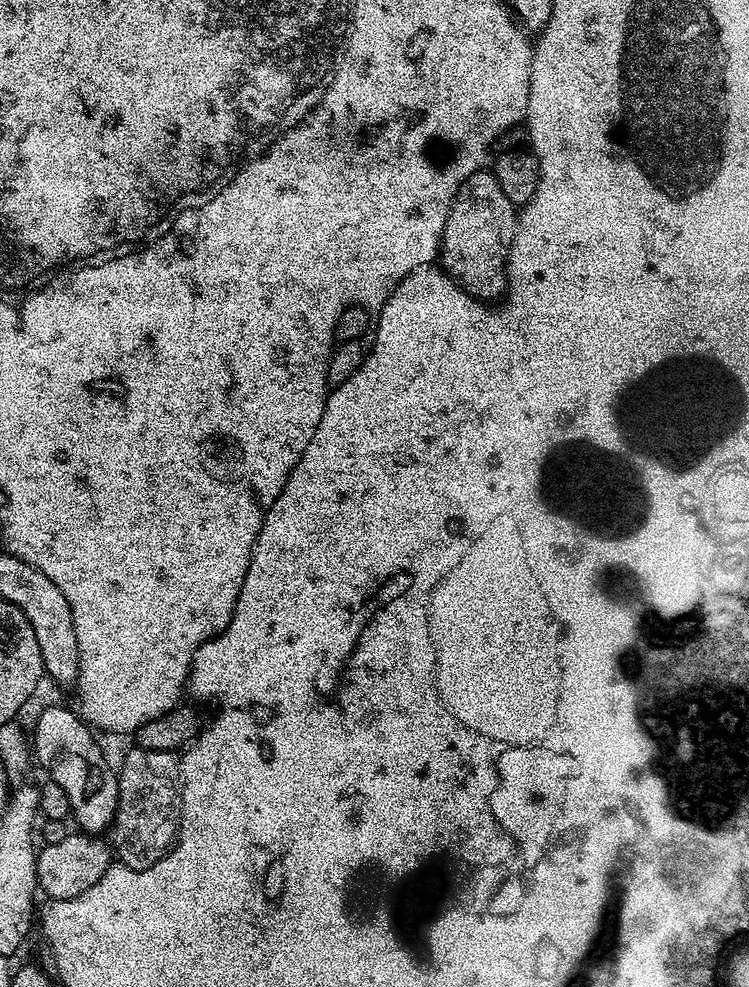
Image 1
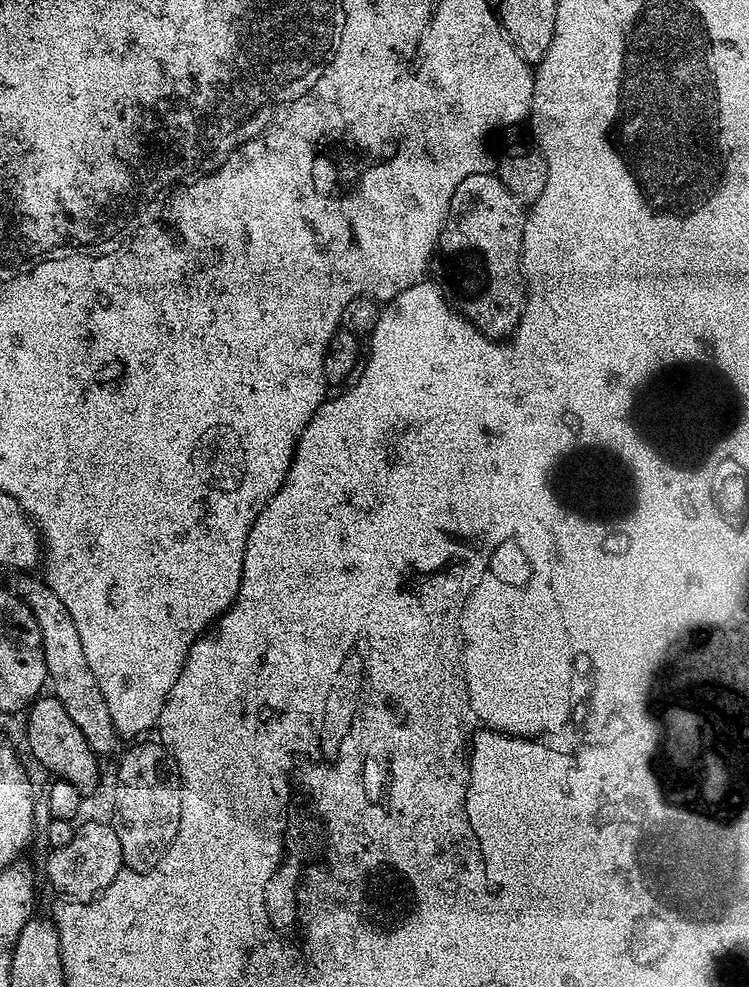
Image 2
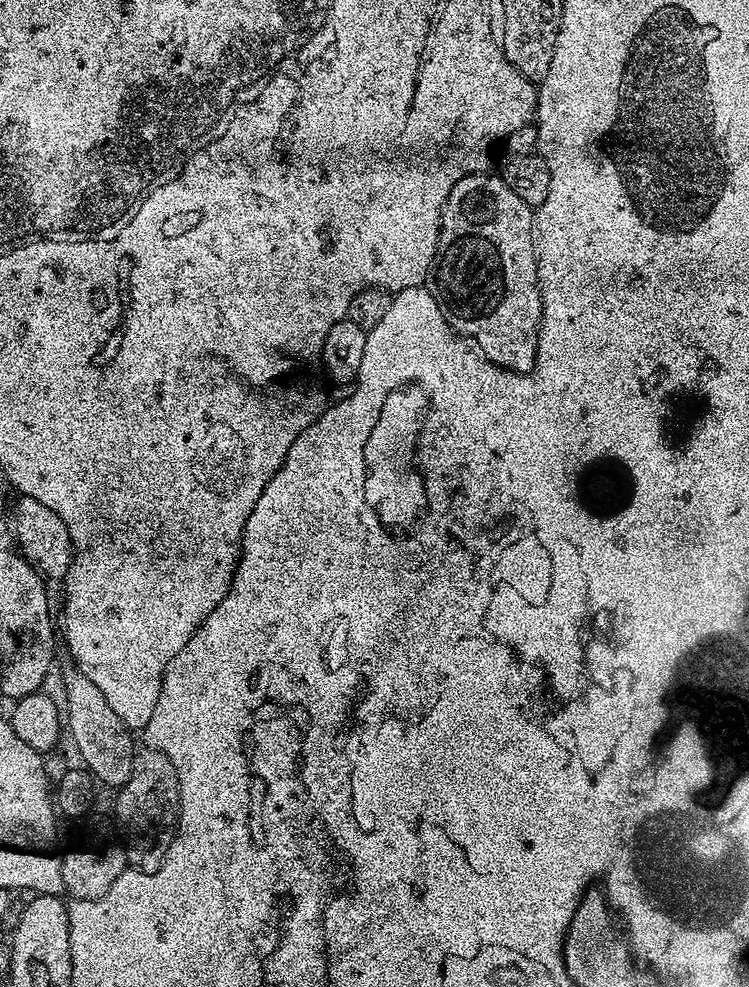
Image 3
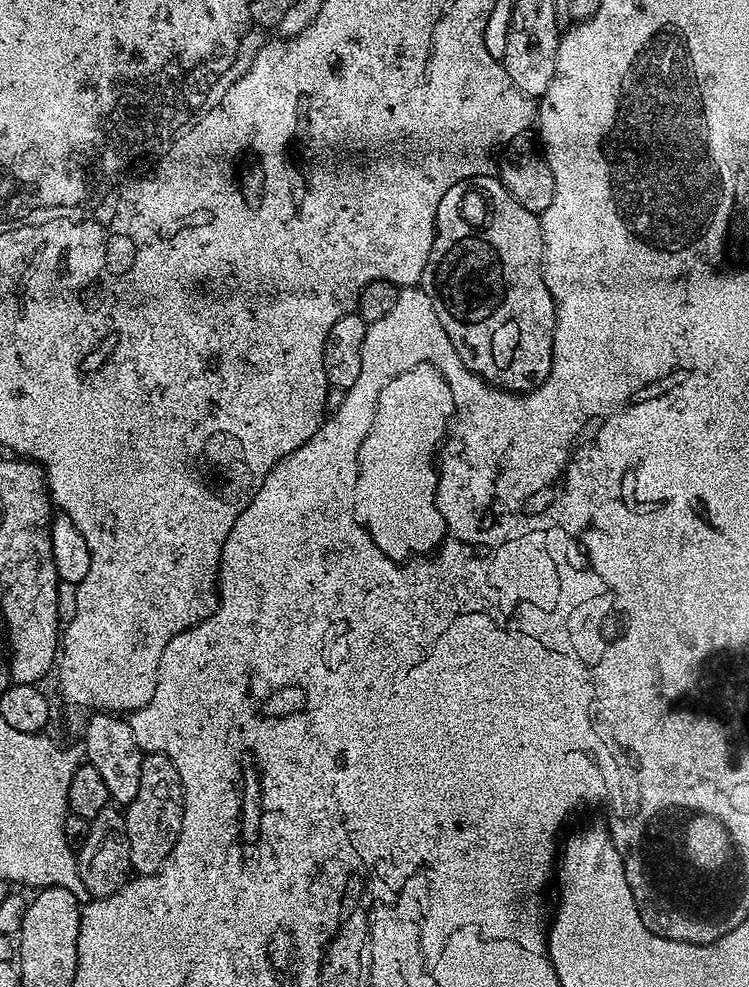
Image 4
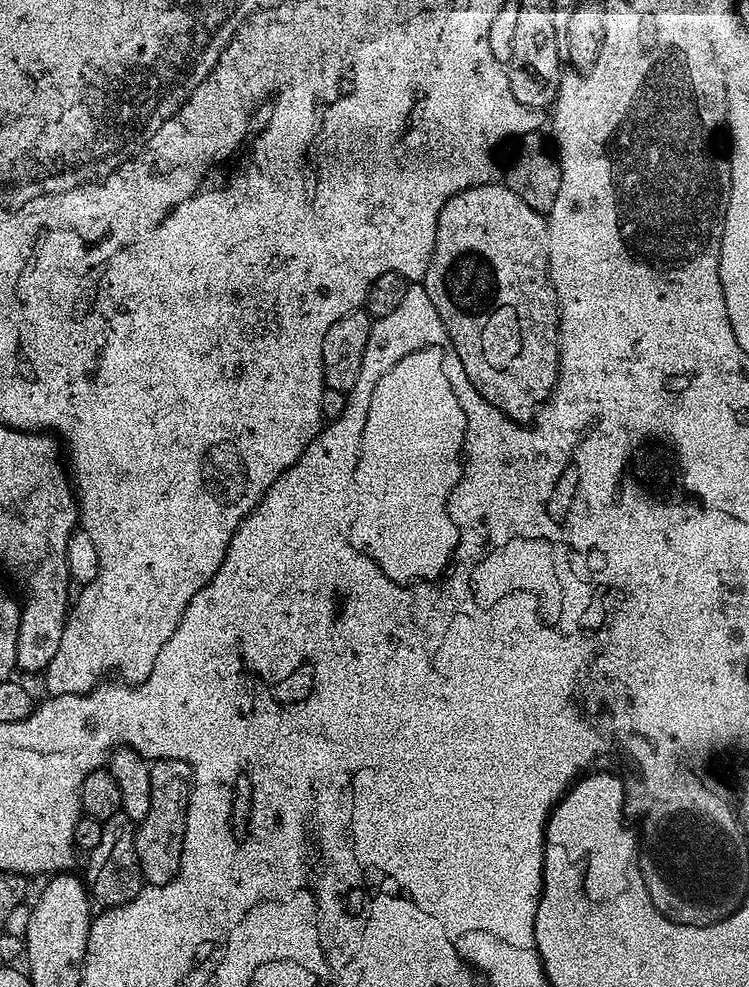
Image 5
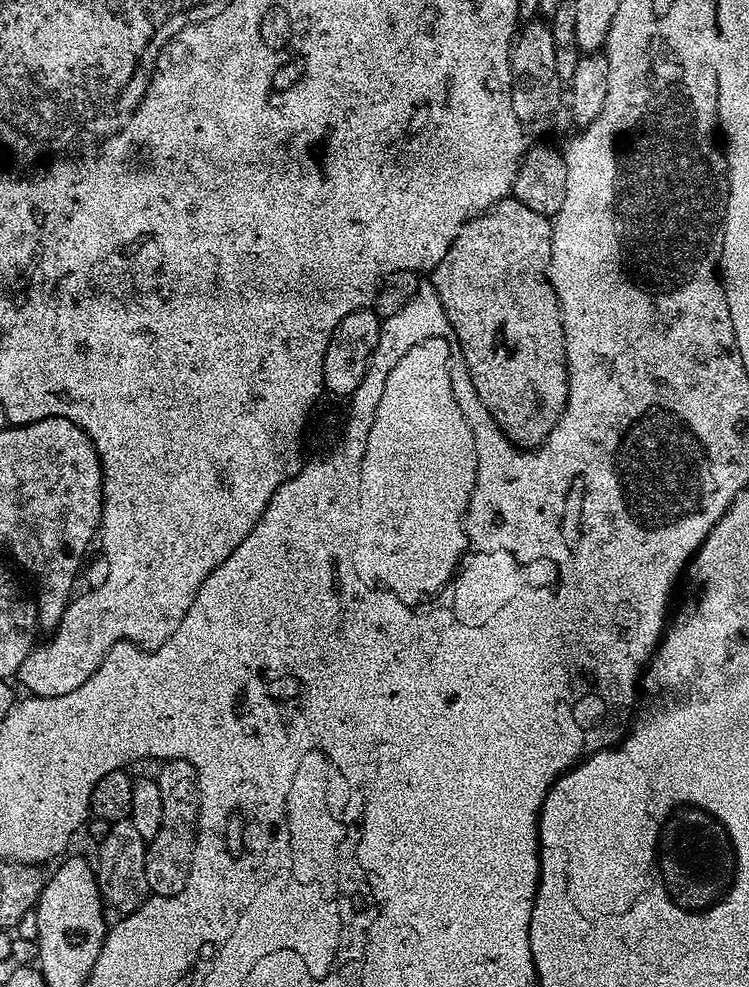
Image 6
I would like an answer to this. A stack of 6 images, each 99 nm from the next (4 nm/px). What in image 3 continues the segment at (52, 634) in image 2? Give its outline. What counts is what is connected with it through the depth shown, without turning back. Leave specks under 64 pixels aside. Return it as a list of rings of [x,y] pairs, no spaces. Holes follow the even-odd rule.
[[[68,666],[64,672],[64,700],[62,696],[62,708],[66,713],[66,732],[72,735],[72,744],[76,747],[76,752],[81,756],[83,767],[92,773],[93,777],[101,785],[109,784],[112,790],[118,790],[130,778],[130,770],[134,770],[134,758],[138,751],[138,745],[132,741],[134,736],[133,729],[127,728],[122,722],[122,718],[118,718],[118,714],[114,714],[114,709],[110,706],[110,702],[106,702],[106,697],[102,695],[102,690],[98,690],[98,686],[94,686],[94,682],[90,682],[80,669],[75,666]]]

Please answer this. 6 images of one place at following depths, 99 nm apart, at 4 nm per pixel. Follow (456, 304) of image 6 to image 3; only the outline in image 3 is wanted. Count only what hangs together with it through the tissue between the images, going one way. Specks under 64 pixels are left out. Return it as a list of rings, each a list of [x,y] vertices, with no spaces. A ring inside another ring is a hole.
[[[477,174],[467,176],[450,190],[450,198],[446,198],[443,208],[440,210],[440,237],[438,246],[434,254],[434,262],[430,273],[430,284],[434,289],[436,304],[442,310],[446,322],[457,336],[471,342],[478,349],[480,355],[485,356],[490,362],[494,362],[500,368],[508,368],[512,372],[531,372],[536,364],[536,347],[538,346],[538,330],[540,329],[540,318],[542,316],[542,298],[540,297],[540,287],[538,286],[538,274],[536,273],[536,237],[534,235],[534,209],[506,182],[502,182],[496,174]]]

